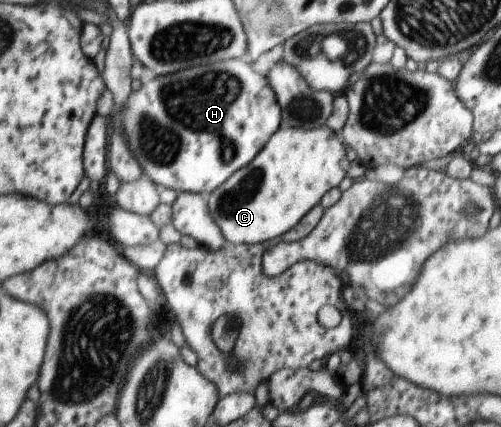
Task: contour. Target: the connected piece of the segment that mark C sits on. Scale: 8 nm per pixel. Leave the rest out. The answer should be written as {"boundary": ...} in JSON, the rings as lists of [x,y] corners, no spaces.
{"boundary":[[[328,126],[311,129],[279,128],[249,166],[234,173],[221,187],[208,195],[211,215],[219,224],[224,238],[239,245],[262,244],[273,242],[293,230],[330,190],[339,187],[339,181],[347,169],[345,145],[339,141],[340,137]]]}

